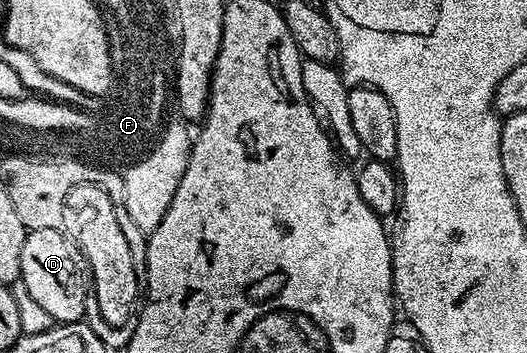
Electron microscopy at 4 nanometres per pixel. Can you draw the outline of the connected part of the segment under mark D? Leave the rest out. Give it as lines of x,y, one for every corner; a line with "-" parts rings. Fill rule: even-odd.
30,229
23,239
23,255
21,256
21,280
27,285
27,293
43,307
55,323
80,321
86,315
87,305
87,266
77,242
61,229

